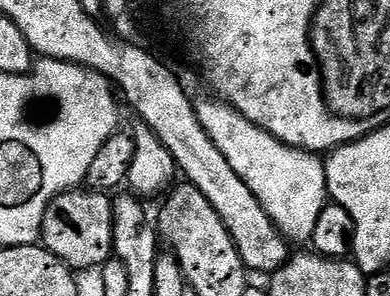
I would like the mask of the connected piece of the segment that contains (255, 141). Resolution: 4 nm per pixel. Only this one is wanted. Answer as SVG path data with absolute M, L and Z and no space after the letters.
M217 98L209 99L199 99L194 113L216 150L228 158L228 166L232 166L244 186L256 194L260 206L264 206L268 218L272 218L287 241L310 242L316 222L328 203L325 163L315 153L281 144L272 134L248 122L248 118L244 118L232 105Z

